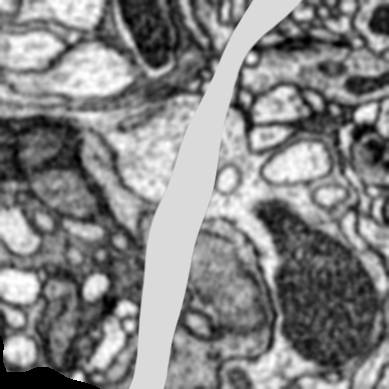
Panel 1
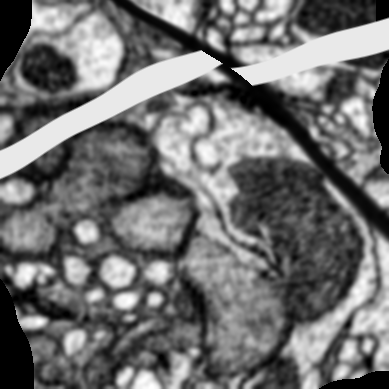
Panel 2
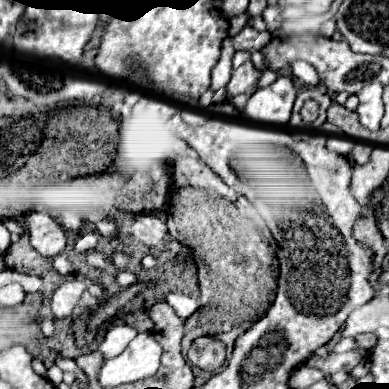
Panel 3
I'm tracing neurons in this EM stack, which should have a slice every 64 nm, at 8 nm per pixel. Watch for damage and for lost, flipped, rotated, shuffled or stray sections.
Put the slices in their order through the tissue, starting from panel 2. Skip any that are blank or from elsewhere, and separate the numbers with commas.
2, 3, 1

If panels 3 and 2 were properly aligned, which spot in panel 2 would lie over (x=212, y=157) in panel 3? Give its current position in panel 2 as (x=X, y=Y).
(x=219, y=207)

